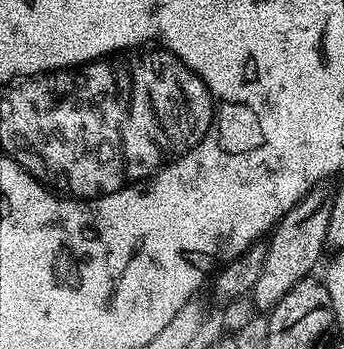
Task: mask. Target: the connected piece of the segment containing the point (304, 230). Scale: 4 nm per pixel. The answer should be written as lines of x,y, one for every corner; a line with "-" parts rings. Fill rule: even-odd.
308,196
287,212
270,233
263,259
262,272
255,284
251,299
256,311
268,313
299,281
306,279
326,247
328,213
319,210
315,196

